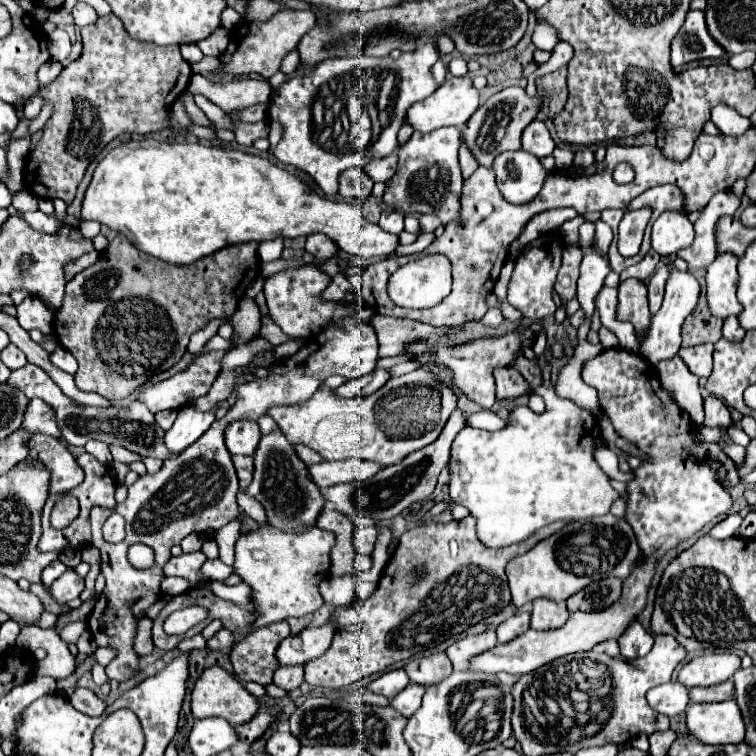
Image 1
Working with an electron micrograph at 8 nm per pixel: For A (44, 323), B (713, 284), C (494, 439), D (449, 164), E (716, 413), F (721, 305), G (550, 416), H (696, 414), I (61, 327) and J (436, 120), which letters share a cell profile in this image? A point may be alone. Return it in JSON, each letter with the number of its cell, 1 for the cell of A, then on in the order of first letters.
{"A":1,"B":2,"C":3,"D":4,"E":5,"F":2,"G":3,"H":6,"I":7,"J":8}

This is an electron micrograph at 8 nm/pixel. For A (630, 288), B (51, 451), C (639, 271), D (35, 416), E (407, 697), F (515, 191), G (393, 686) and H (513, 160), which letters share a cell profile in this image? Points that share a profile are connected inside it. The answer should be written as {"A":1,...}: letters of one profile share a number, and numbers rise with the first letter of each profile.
{"A":1,"B":2,"C":3,"D":4,"E":5,"F":6,"G":7,"H":6}

